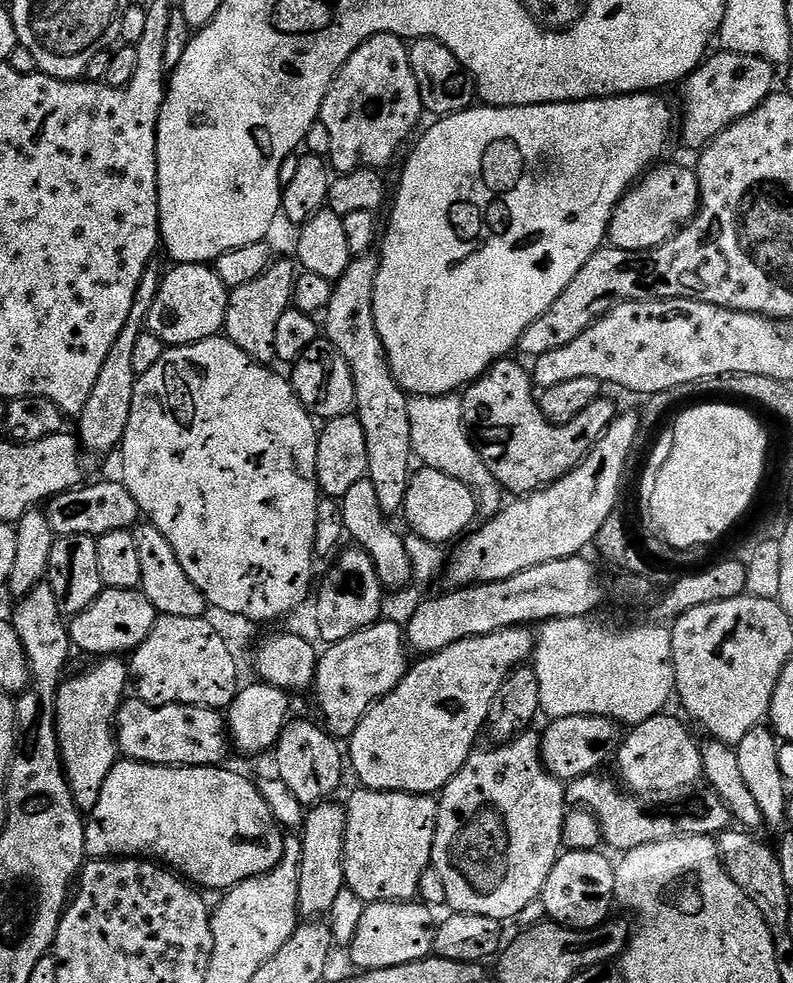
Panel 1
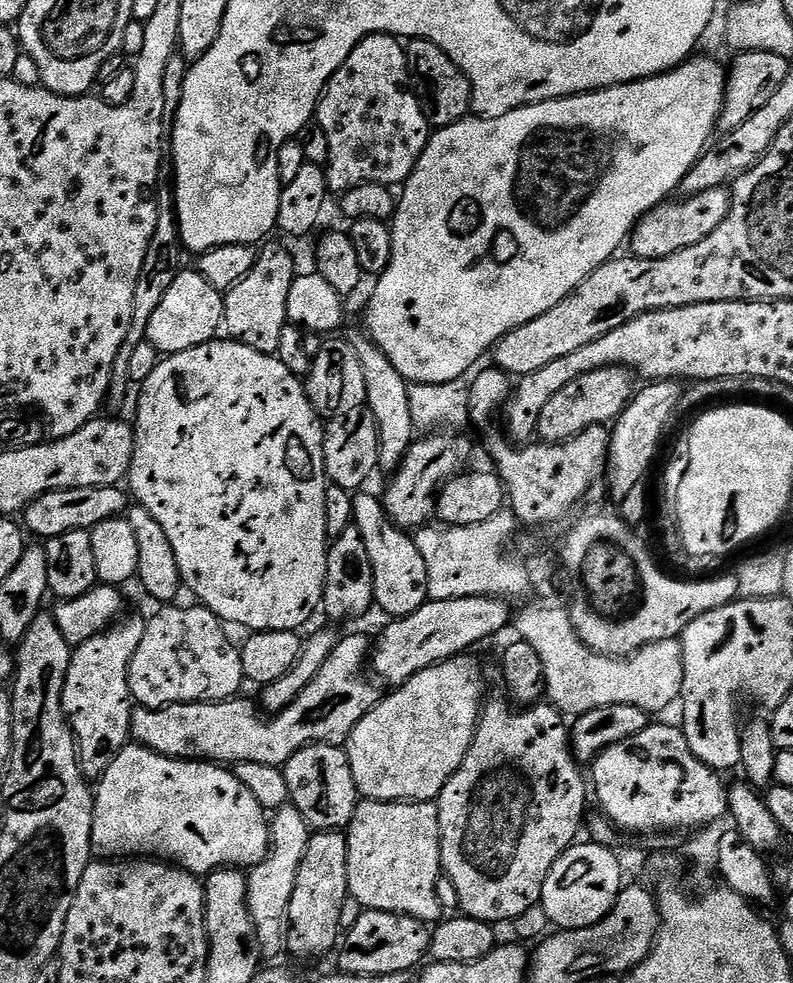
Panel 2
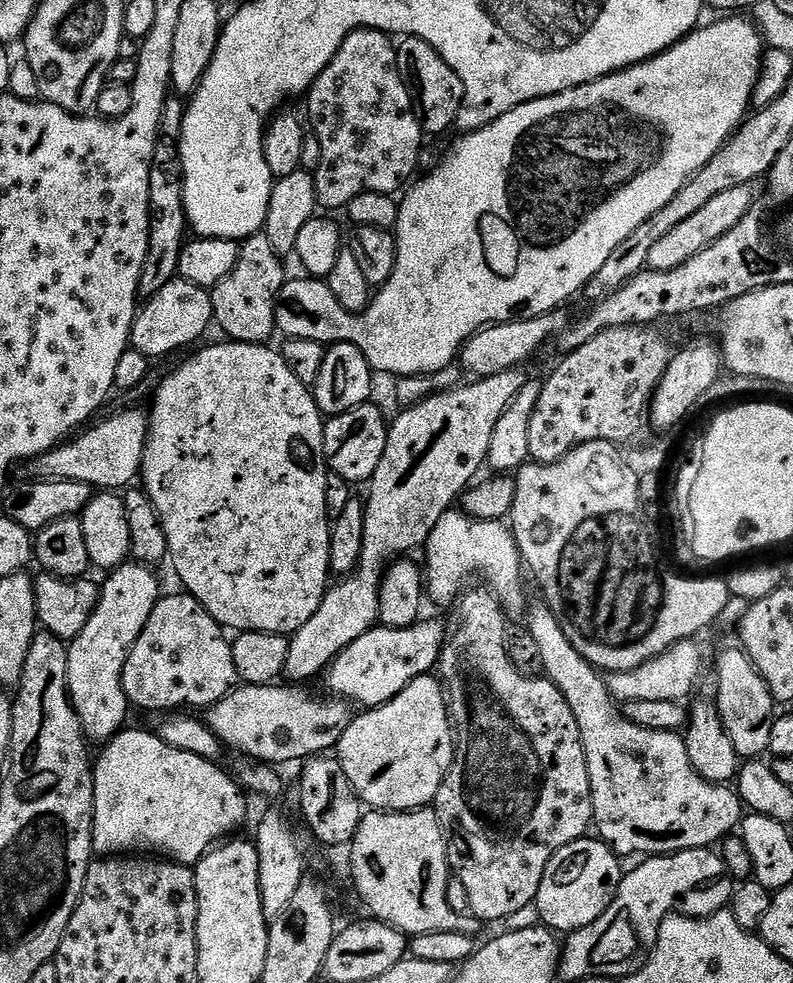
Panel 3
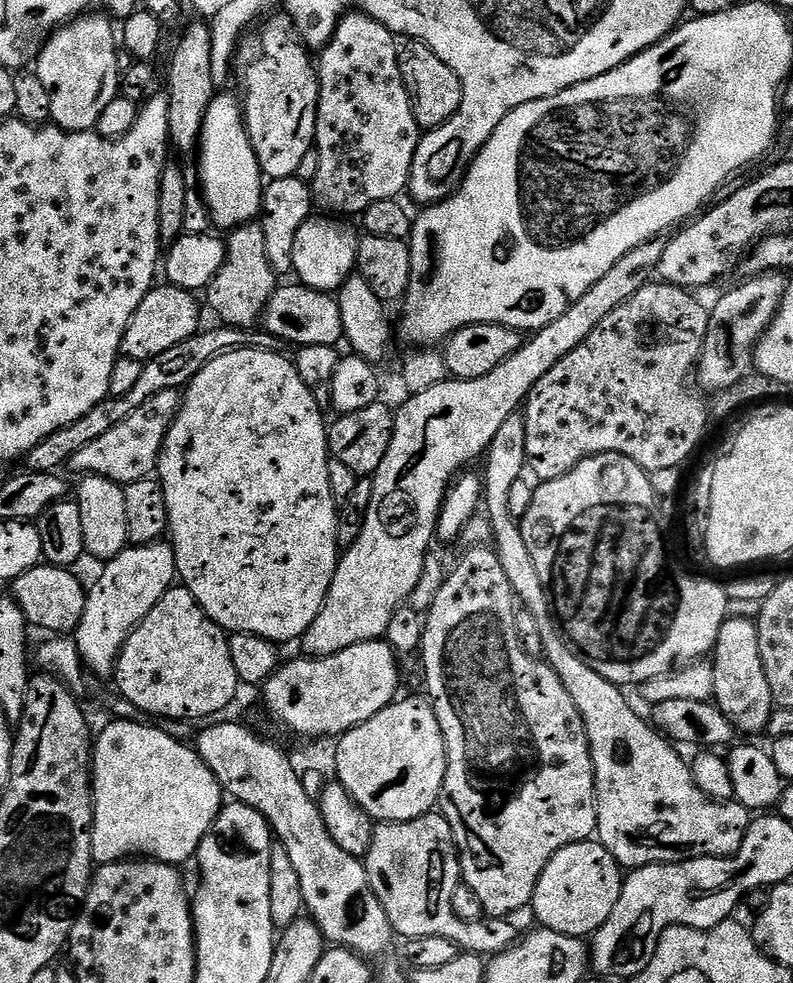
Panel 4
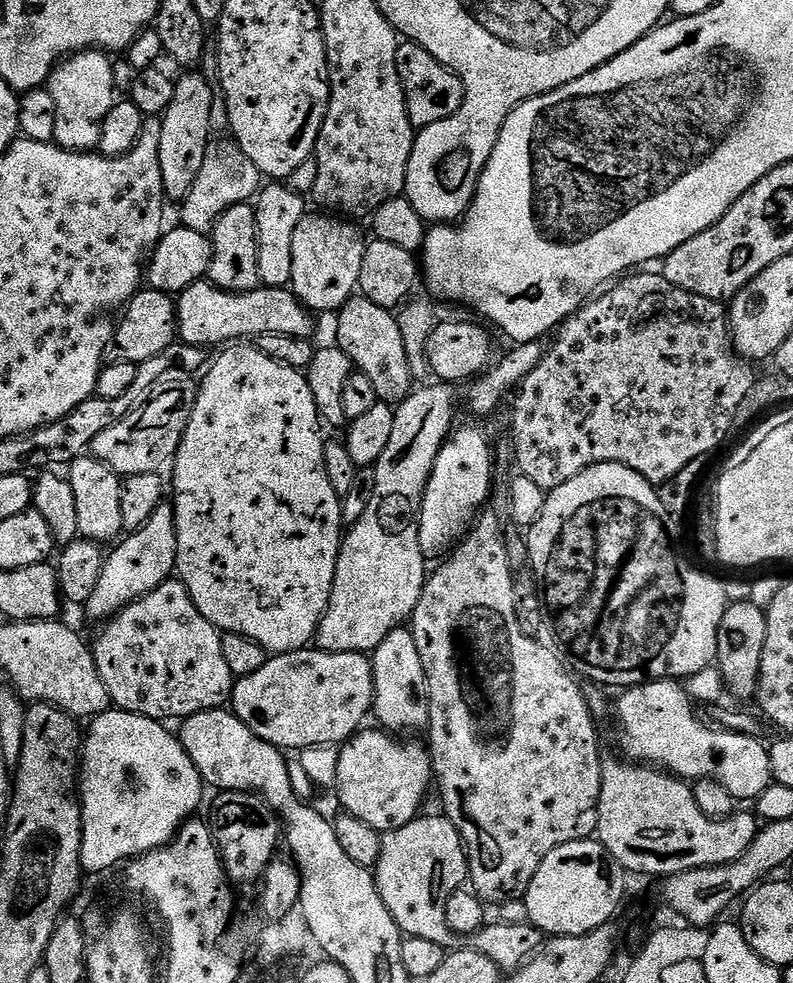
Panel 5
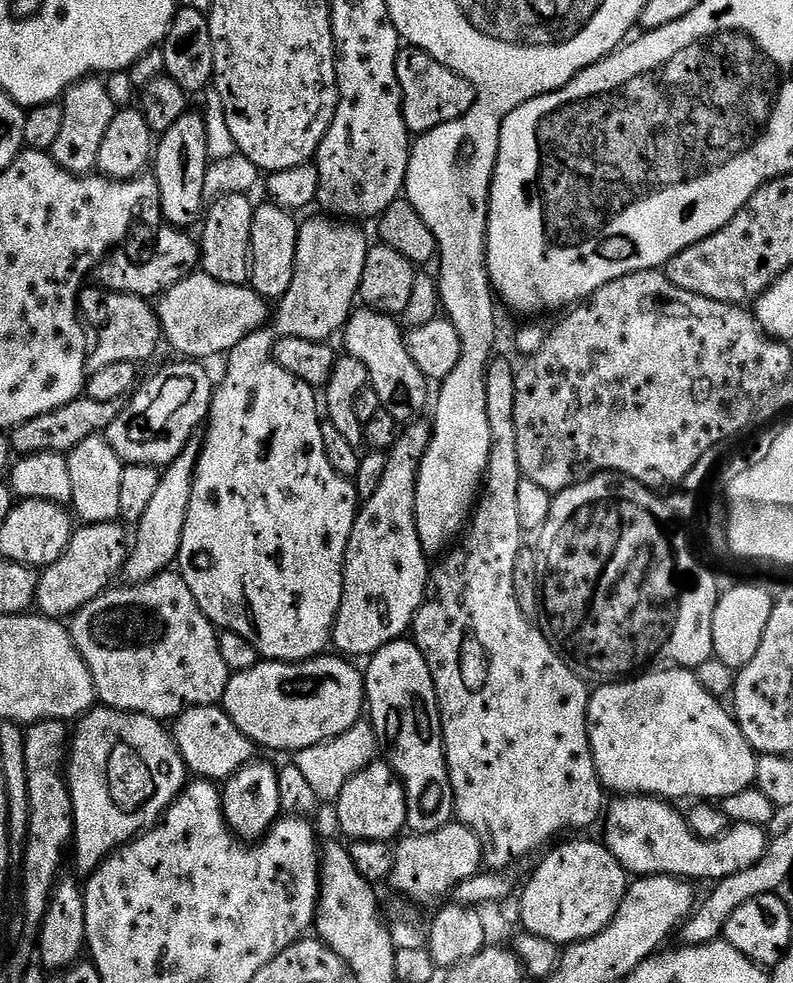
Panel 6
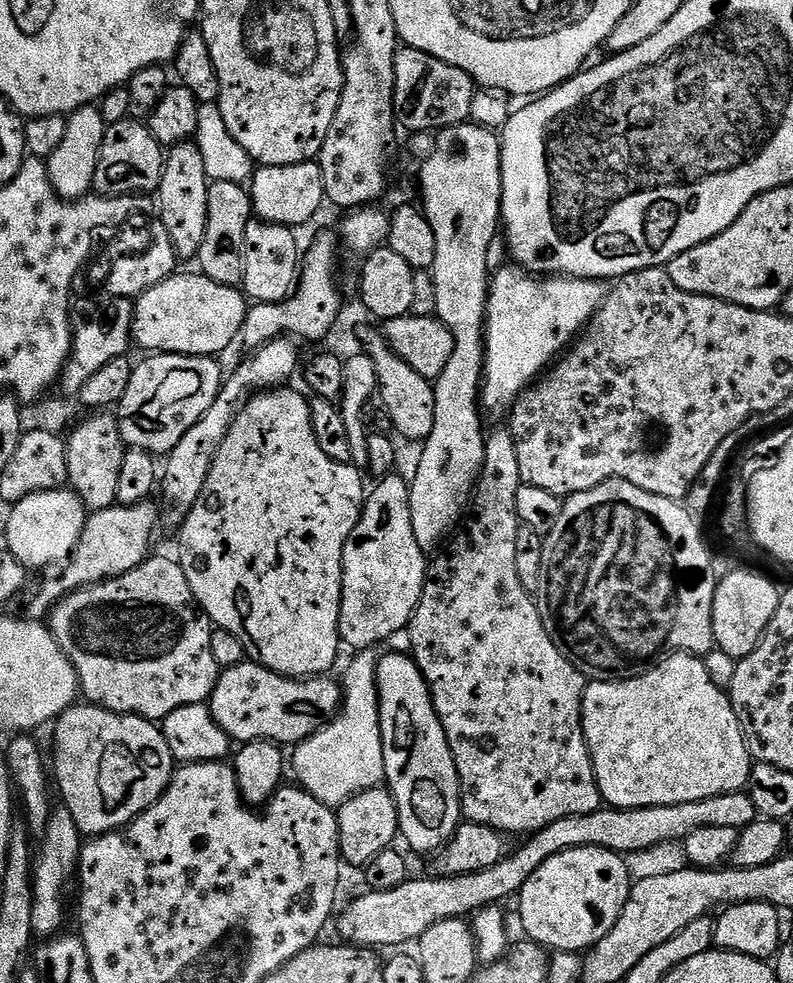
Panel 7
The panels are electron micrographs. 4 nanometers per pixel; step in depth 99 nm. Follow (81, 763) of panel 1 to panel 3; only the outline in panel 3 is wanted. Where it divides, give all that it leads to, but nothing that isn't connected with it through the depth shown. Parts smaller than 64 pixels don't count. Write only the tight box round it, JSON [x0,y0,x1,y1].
[68,562,162,742]

